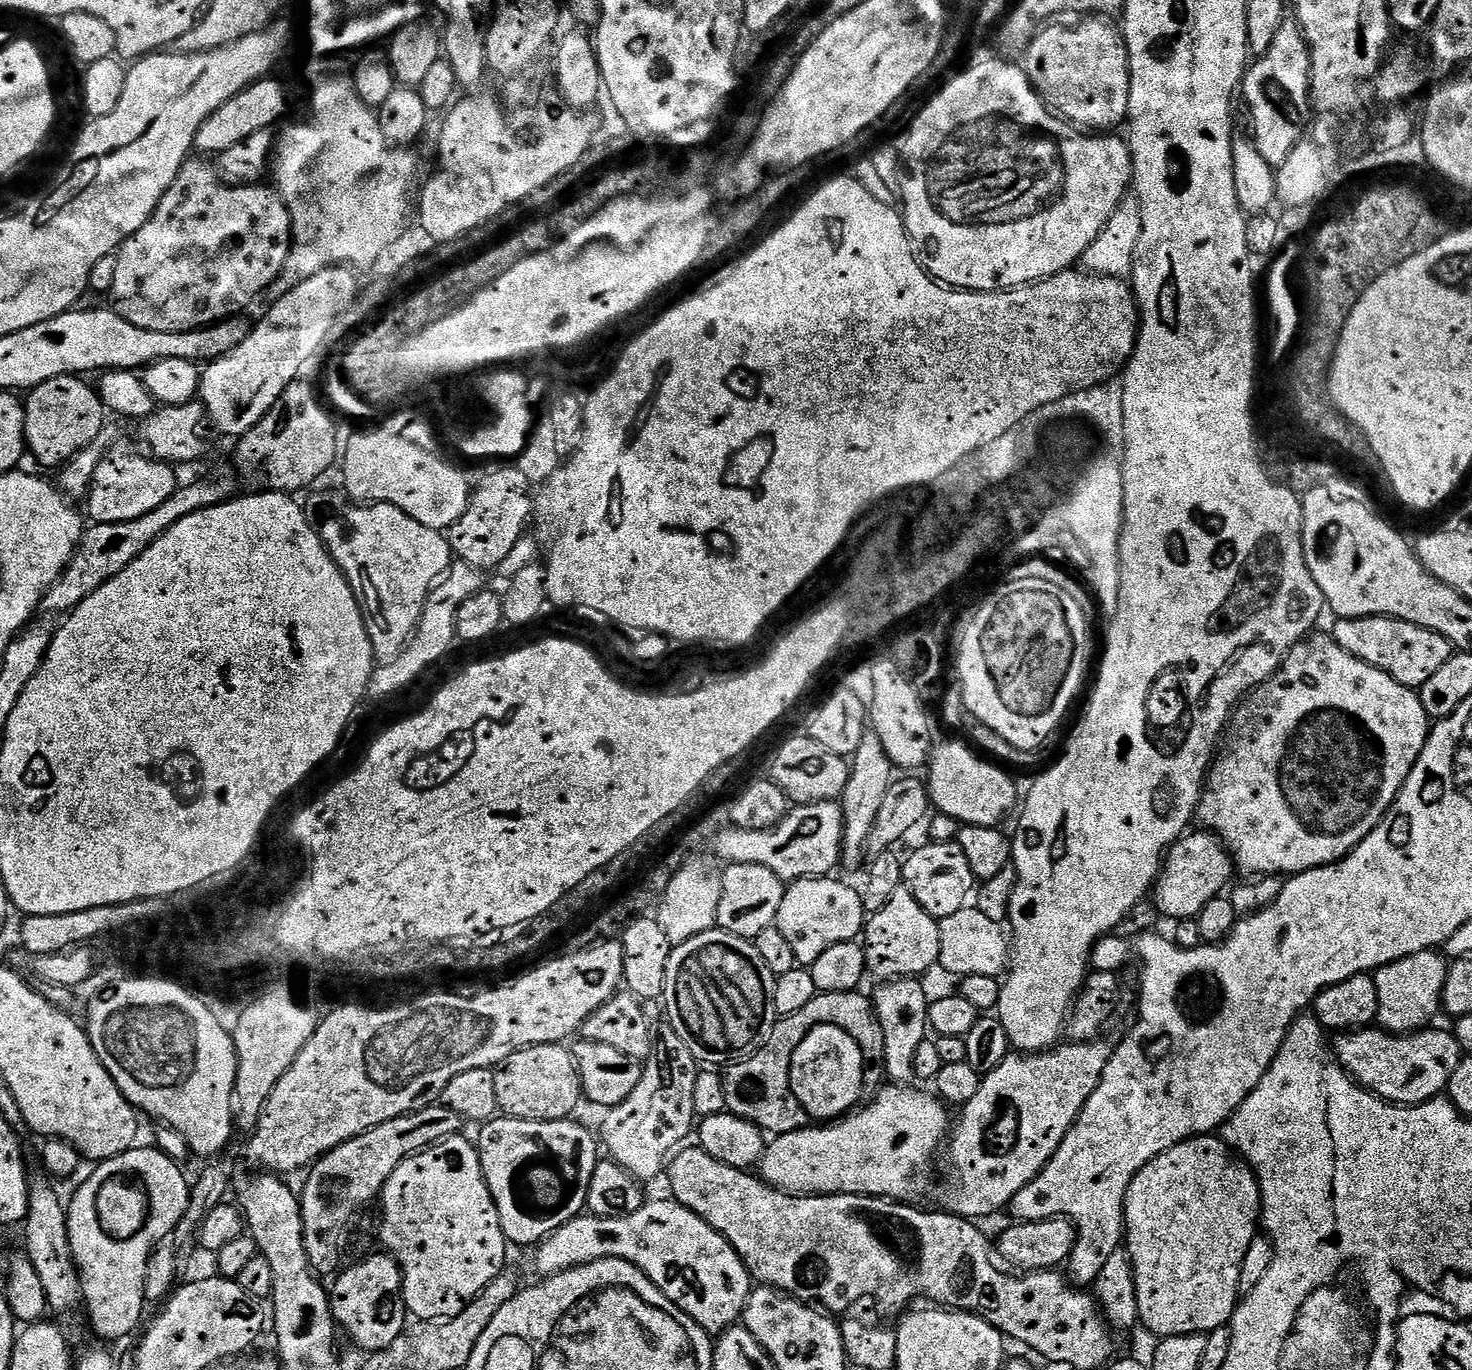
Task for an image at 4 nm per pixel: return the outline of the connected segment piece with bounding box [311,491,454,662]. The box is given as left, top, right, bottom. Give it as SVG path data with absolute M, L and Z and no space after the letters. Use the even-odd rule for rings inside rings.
M320 492L312 500L311 511L313 513L320 512L320 524L318 520L318 531L320 540L324 544L325 550L332 555L332 560L340 568L340 573L346 577L349 586L352 587L352 592L356 596L356 601L361 612L364 613L364 625L368 631L368 637L372 643L372 655L377 661L387 662L396 660L408 646L409 640L412 638L412 633L416 631L416 627L420 625L420 615L424 613L424 605L428 602L428 593L436 587L438 581L447 573L449 564L452 563L454 557L452 548L448 544L447 535L444 532L435 532L430 526L422 526L422 522L418 522L414 518L410 518L410 514L406 514L401 508L395 508L393 504L382 504L372 502L365 506L360 502L350 502L347 495L336 492Z

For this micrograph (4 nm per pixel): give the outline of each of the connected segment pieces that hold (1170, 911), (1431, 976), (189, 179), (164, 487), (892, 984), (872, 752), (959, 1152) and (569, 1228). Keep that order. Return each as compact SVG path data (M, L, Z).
M1207 830L1199 831L1189 831L1167 849L1160 875L1156 877L1156 908L1162 915L1169 916L1172 922L1195 920L1206 902L1221 895L1233 883L1234 865L1228 849L1219 836Z
M1436 950L1410 954L1406 958L1390 962L1385 968L1376 969L1374 973L1378 990L1376 1019L1383 1031L1407 1034L1424 1030L1435 1021L1432 1019L1436 1015L1441 1015L1444 987L1450 964L1443 955L1440 957L1440 954Z
M189 158L180 167L179 174L166 190L166 194L158 202L154 214L132 237L125 240L115 253L118 267L114 273L114 286L110 293L110 307L117 312L126 322L134 322L134 326L142 326L142 330L170 330L171 332L189 332L191 328L206 328L215 324L217 320L227 320L237 314L243 313L243 308L248 308L263 292L267 293L272 283L280 276L286 266L286 258L292 249L292 219L284 201L271 187L263 188L263 183L242 184L230 186L216 173L215 163L204 158Z
M113 443L98 462L94 470L92 489L86 497L86 516L92 524L130 522L134 518L142 518L142 514L150 514L150 510L162 506L162 502L166 502L166 498L176 492L177 469L162 460L152 459L137 448L132 444Z
M916 978L890 980L879 985L874 995L875 1011L884 1035L884 1071L893 1085L904 1086L914 1077L914 1054L929 1035L930 995Z
M867 731L862 738L862 746L850 758L850 771L844 792L838 797L840 809L844 811L844 837L840 843L840 864L856 868L866 860L866 849L874 818L882 806L886 790L894 779L894 765L882 746L877 732Z
M1104 1038L1083 1044L1060 1042L1043 1052L1009 1054L997 1068L983 1073L978 1094L963 1105L961 1112L964 1113L957 1124L955 1121L946 1144L948 1169L944 1172L944 1189L940 1192L943 1211L980 1222L983 1216L1007 1209L1018 1190L1034 1182L1036 1175L1047 1166L1072 1123L1080 1117L1080 1111L1102 1078L1102 1070L1106 1070L1106 1062L1110 1062L1112 1049L1113 1045L1107 1044Z
M649 1199L638 1210L634 1210L634 1214L626 1214L625 1216L594 1216L591 1214L581 1214L576 1216L570 1222L566 1222L556 1232L551 1232L546 1239L541 1240L536 1252L536 1268L540 1271L541 1277L555 1276L558 1272L563 1272L566 1268L575 1268L577 1264L587 1264L589 1260L601 1260L602 1258L622 1258L628 1260L634 1266L638 1266L638 1270L642 1270L654 1283L658 1286L658 1290L662 1290L662 1294L666 1294L666 1298L670 1298L670 1302L674 1302L674 1306L678 1306L686 1314L690 1314L690 1318L694 1318L694 1322L698 1322L704 1327L705 1332L709 1334L719 1334L727 1332L743 1317L744 1307L748 1301L748 1296L752 1293L754 1281L749 1276L746 1266L742 1262L742 1258L732 1247L730 1242L720 1232L715 1232L707 1222L698 1214L694 1214L686 1206L676 1203L675 1199L668 1200L652 1200Z

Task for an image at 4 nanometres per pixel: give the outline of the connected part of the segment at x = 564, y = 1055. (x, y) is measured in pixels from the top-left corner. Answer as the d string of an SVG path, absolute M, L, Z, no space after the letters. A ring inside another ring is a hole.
M563 1043L535 1044L518 1050L495 1069L494 1091L498 1094L498 1109L503 1115L519 1120L566 1120L575 1113L572 1111L582 1103L580 1074L574 1056L564 1047Z

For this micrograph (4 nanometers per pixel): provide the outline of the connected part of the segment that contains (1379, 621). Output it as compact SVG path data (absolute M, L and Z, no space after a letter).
M1364 616L1361 620L1340 618L1335 622L1330 635L1342 650L1413 690L1419 690L1454 655L1451 642L1442 638L1442 634L1426 630L1414 622L1396 620L1393 616Z

